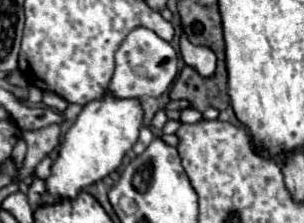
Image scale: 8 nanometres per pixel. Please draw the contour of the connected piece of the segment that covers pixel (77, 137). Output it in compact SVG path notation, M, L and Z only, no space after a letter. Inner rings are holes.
M104 96L102 100L88 102L66 132L64 142L60 144L60 154L52 164L52 172L44 180L46 192L52 196L52 200L58 202L64 198L76 198L84 188L112 174L122 164L124 154L136 144L140 126L140 100L114 100Z

